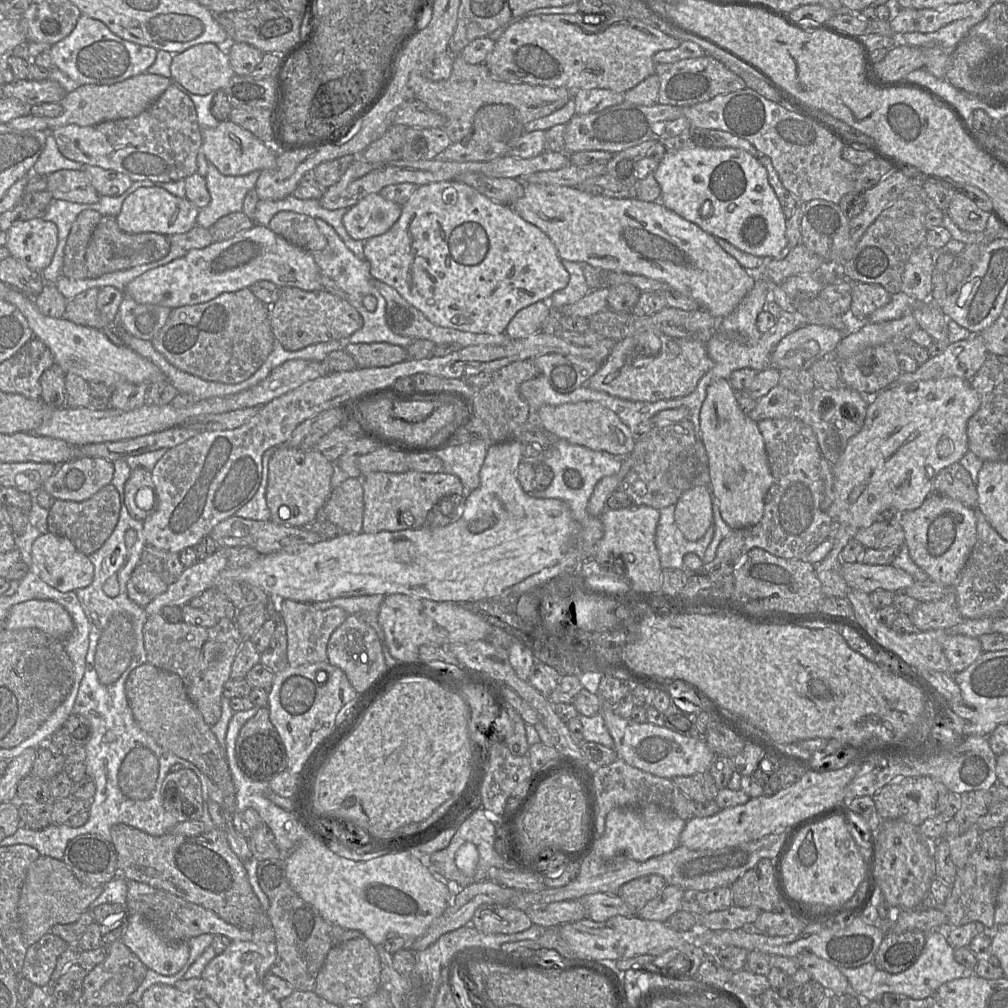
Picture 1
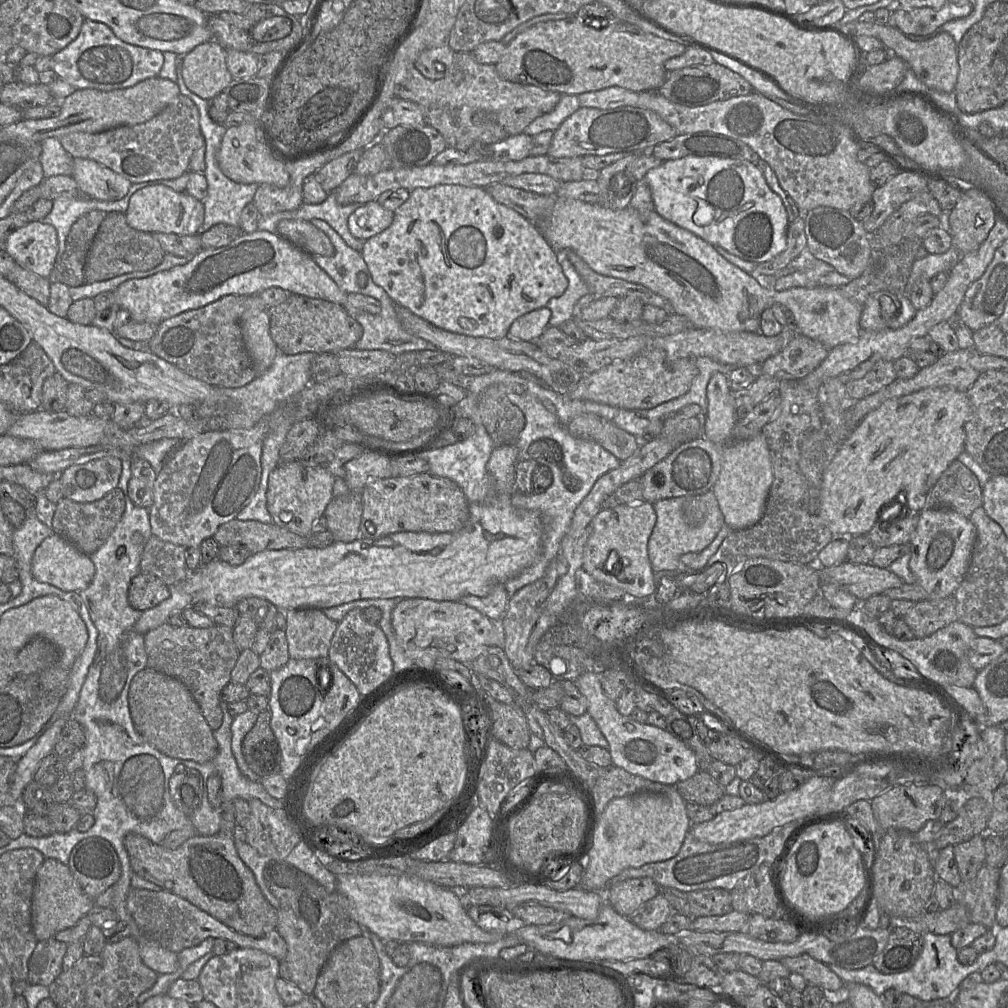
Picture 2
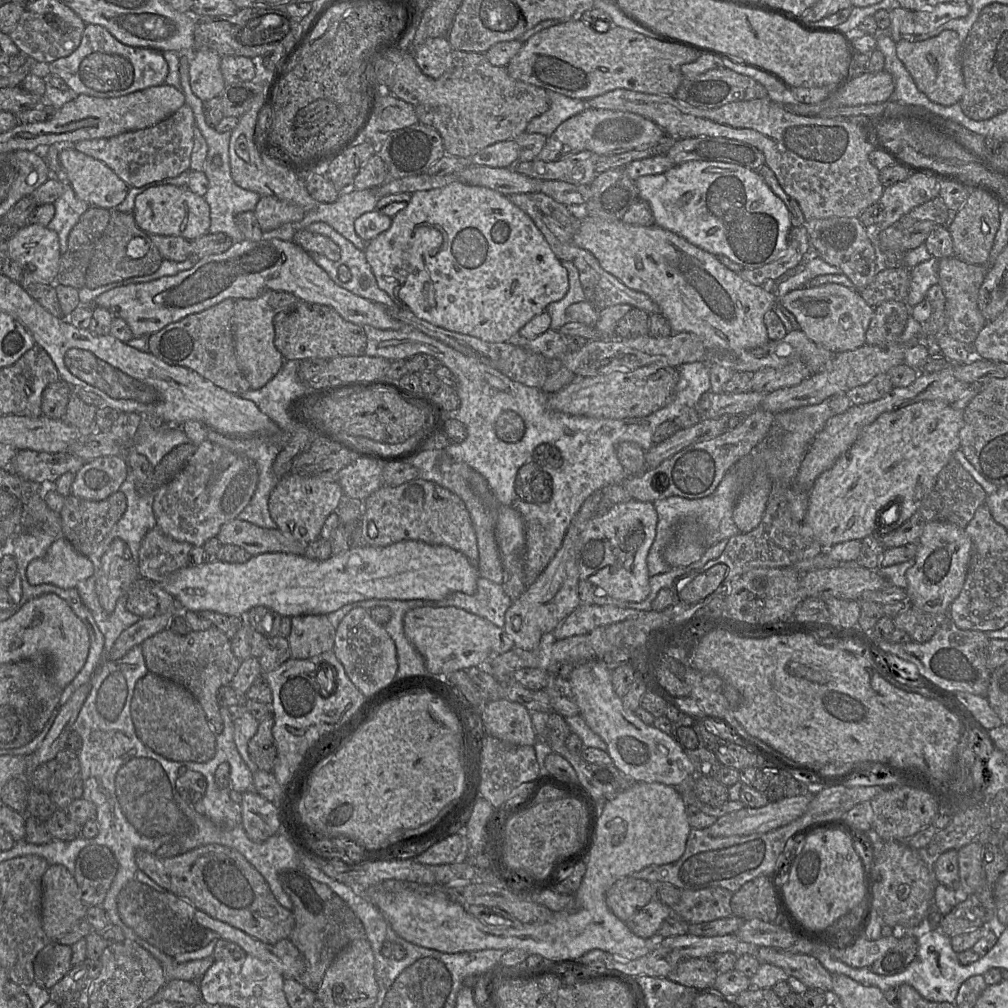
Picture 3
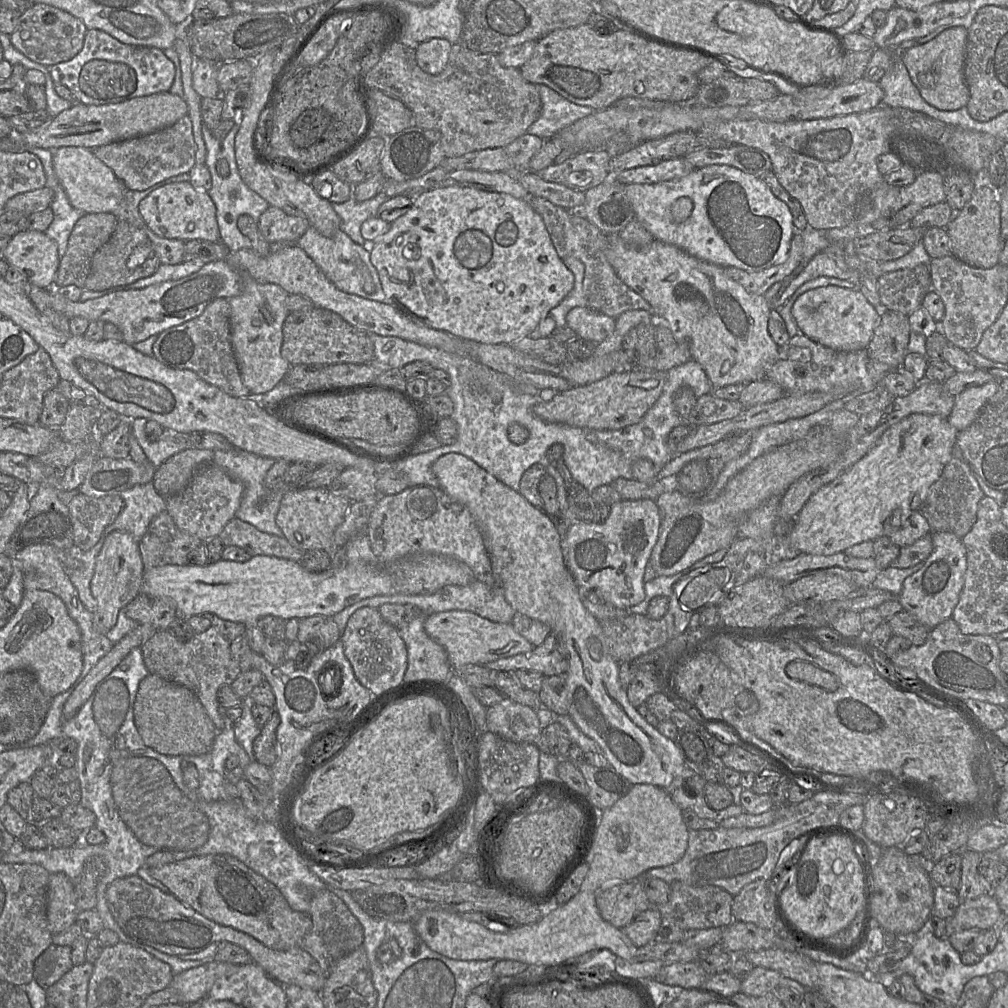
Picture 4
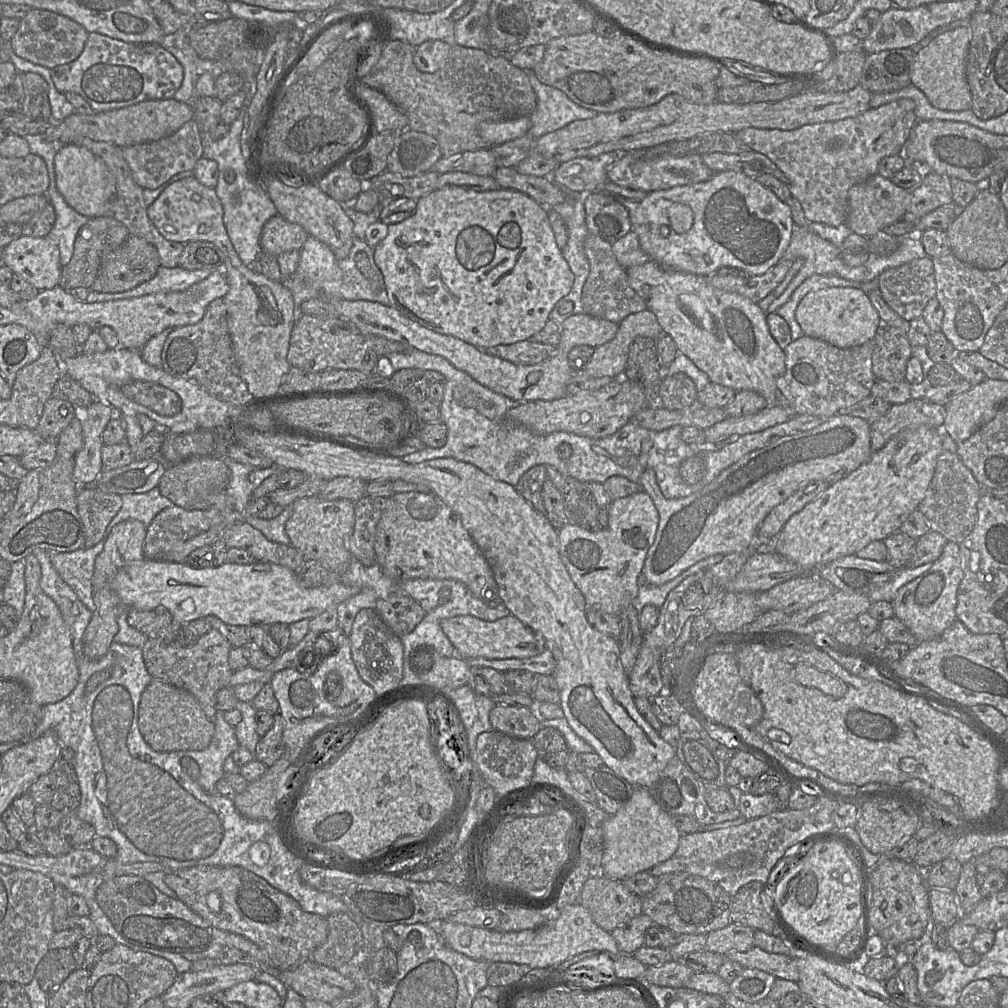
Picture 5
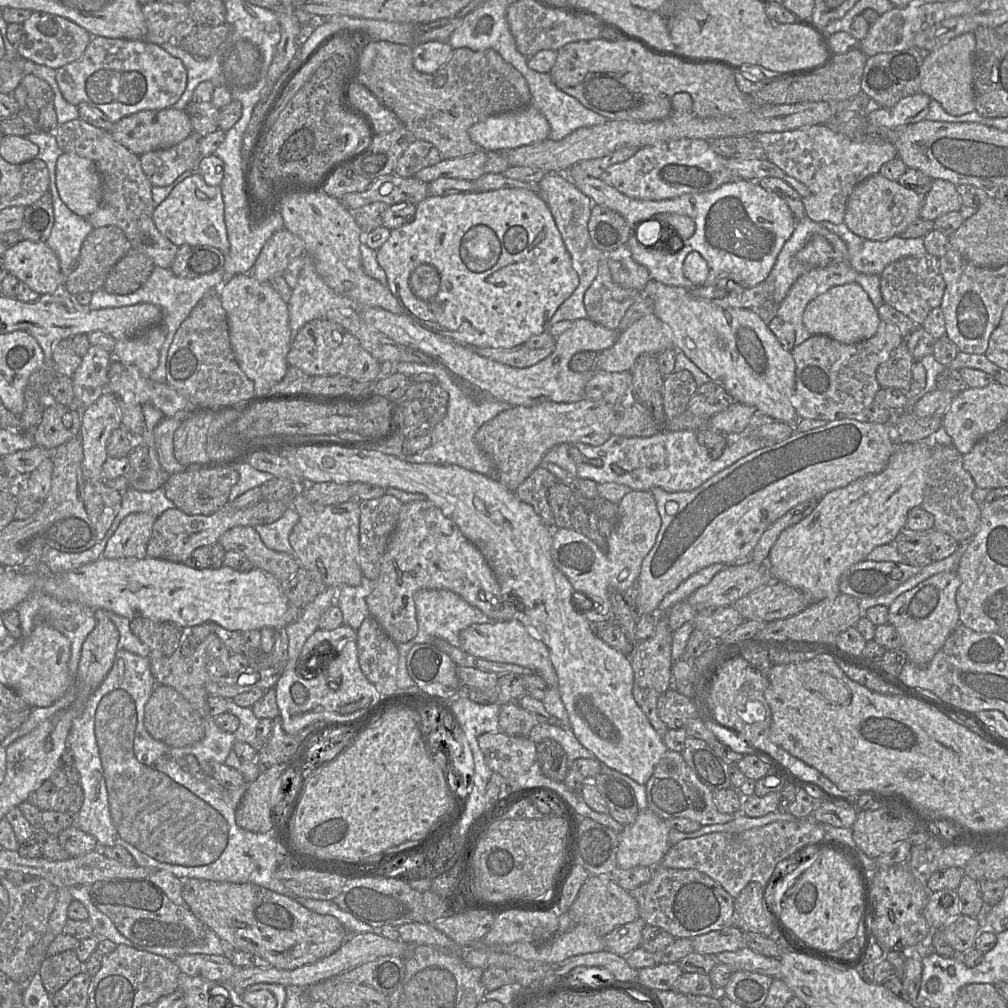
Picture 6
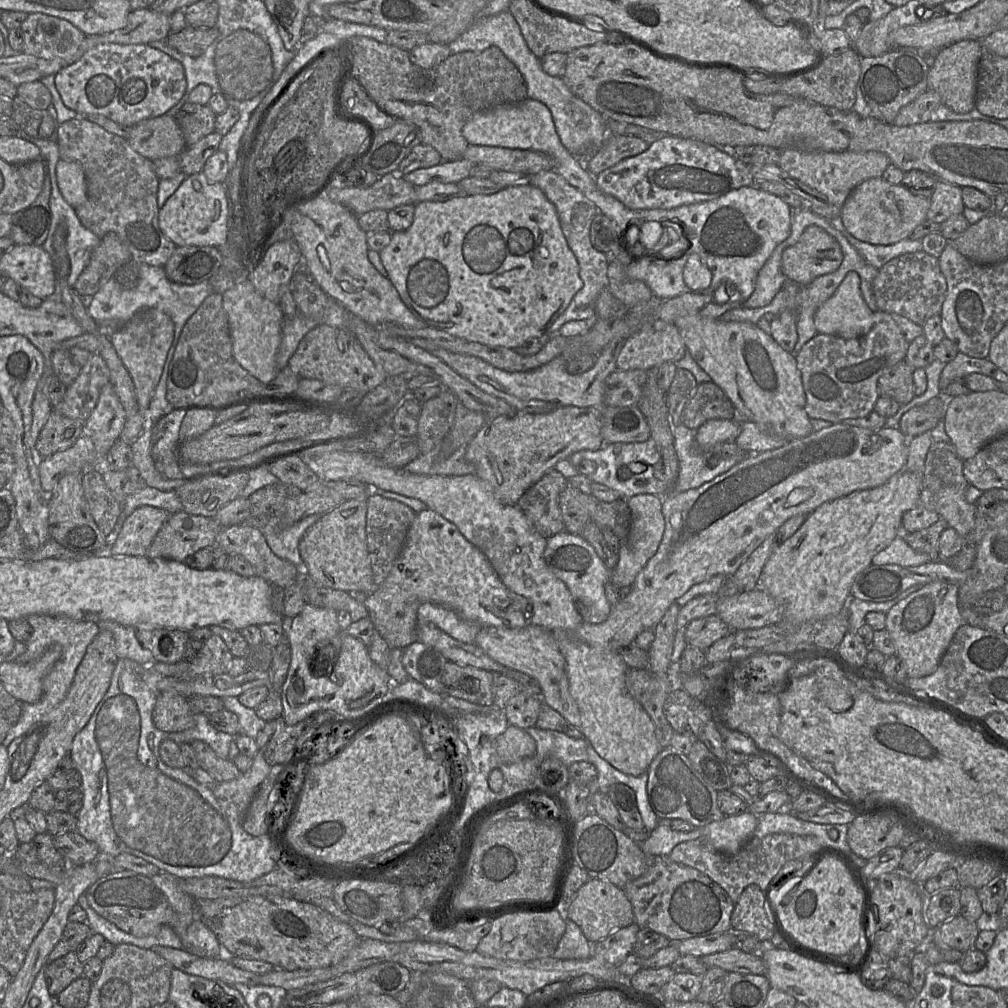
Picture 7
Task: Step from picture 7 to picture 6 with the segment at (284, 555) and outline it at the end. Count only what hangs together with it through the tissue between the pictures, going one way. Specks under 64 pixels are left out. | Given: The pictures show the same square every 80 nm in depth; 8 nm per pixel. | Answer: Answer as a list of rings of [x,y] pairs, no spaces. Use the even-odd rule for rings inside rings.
[[[289,507],[275,522],[267,525],[257,525],[254,529],[267,548],[296,558],[289,542],[289,536],[298,520],[298,513],[293,507]]]

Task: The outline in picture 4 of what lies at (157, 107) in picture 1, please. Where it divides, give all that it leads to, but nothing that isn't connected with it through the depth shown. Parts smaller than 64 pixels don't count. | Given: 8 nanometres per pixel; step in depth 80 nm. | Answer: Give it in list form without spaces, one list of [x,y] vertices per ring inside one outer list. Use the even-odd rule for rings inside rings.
[[[189,115],[156,132],[93,148],[94,155],[111,168],[128,190],[145,190],[170,177],[189,172],[196,164],[196,143]]]

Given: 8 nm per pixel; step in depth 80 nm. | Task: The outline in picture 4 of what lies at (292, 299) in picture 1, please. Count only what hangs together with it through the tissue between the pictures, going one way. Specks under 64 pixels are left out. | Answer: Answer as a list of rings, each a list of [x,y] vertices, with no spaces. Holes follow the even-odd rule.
[[[313,306],[291,311],[287,315],[283,324],[281,355],[291,366],[366,364],[373,361],[374,345],[367,332],[355,328],[335,312]]]

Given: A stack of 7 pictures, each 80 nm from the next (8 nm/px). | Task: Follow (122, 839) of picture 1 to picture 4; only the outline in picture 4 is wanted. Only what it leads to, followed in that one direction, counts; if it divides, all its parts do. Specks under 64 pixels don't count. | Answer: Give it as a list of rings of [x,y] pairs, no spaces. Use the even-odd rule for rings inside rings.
[[[231,855],[192,856],[160,867],[149,868],[148,871],[150,876],[166,886],[173,896],[207,919],[249,934],[271,949],[285,951],[299,946],[302,938],[312,927],[312,919],[308,913],[292,910],[274,884]]]

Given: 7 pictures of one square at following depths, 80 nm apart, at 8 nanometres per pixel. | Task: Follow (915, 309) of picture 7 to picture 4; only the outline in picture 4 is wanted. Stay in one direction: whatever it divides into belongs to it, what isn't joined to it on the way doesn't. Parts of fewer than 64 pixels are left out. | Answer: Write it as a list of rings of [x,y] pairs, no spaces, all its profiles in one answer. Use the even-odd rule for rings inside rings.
[[[925,264],[885,273],[877,281],[883,308],[897,311],[907,316],[910,316],[922,306],[925,295],[932,289],[930,266]]]

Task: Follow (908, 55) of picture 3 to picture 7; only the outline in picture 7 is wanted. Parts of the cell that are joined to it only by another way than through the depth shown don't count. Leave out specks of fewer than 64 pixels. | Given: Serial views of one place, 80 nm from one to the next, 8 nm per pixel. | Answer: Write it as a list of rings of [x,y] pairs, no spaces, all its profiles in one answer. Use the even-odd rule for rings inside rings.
[[[965,39],[939,50],[930,59],[928,90],[936,91],[942,103],[957,113],[968,113],[975,107],[977,70],[982,54],[981,40]]]

